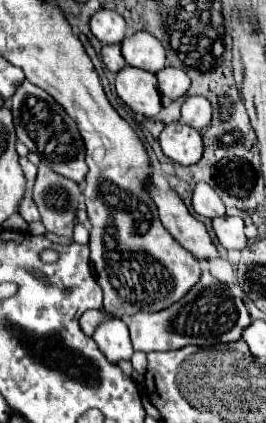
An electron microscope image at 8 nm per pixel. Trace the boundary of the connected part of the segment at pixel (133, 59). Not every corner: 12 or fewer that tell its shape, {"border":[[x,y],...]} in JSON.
{"border":[[146,32],[122,40],[122,56],[134,68],[166,66],[160,42]]}

